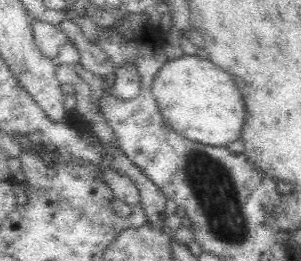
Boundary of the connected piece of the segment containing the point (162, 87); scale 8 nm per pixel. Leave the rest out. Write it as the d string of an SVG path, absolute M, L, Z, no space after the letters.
M197 55L168 60L155 75L151 89L163 119L179 135L215 147L226 147L240 139L245 115L243 97L235 81L211 61Z

